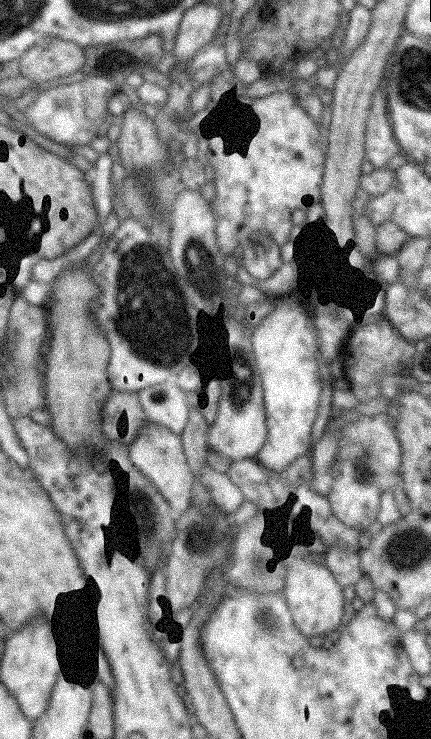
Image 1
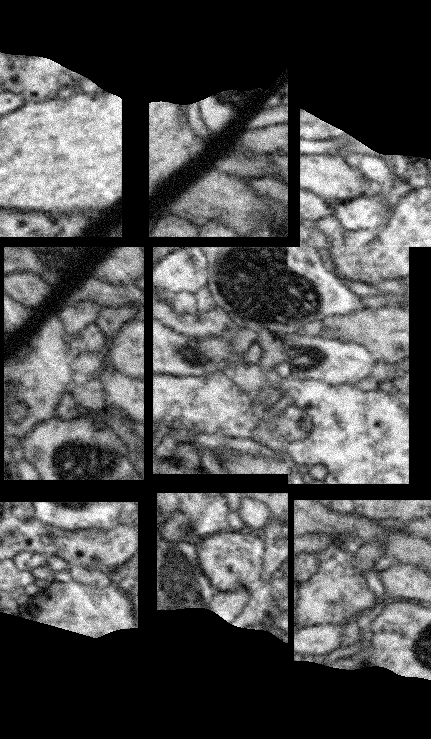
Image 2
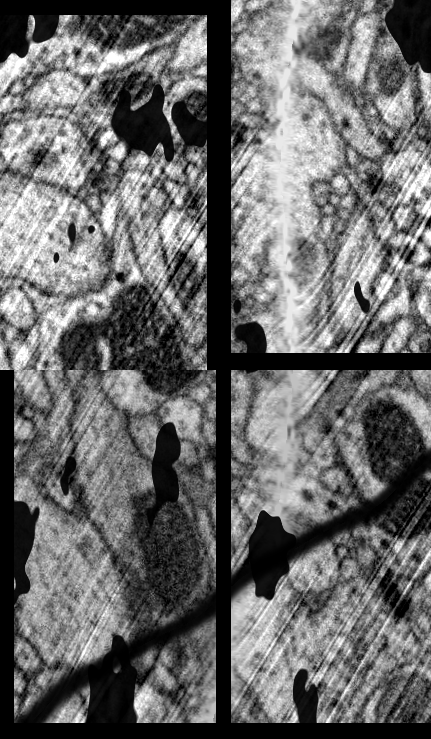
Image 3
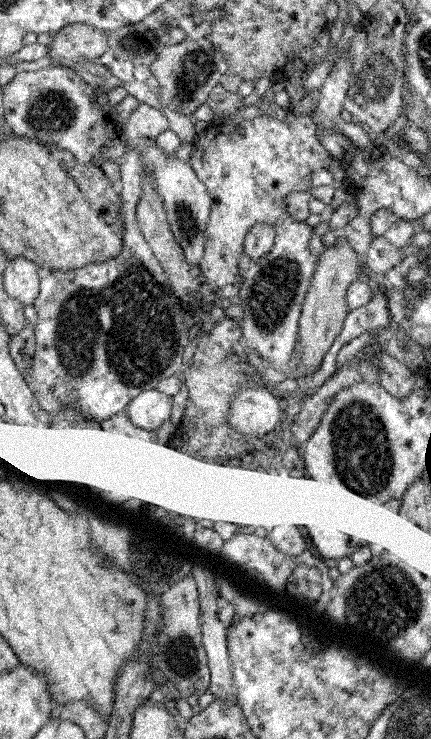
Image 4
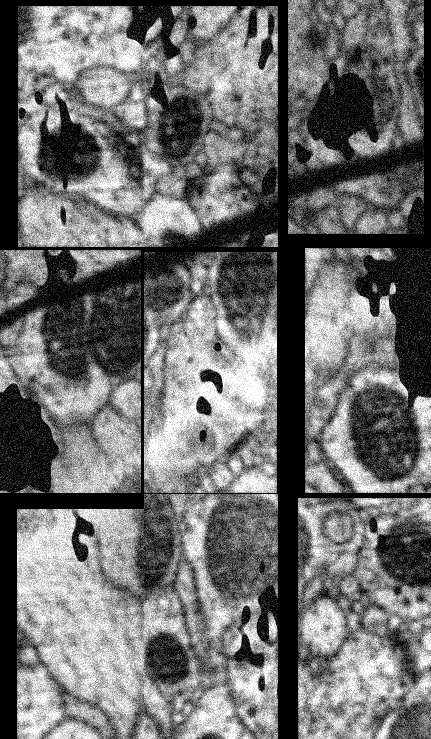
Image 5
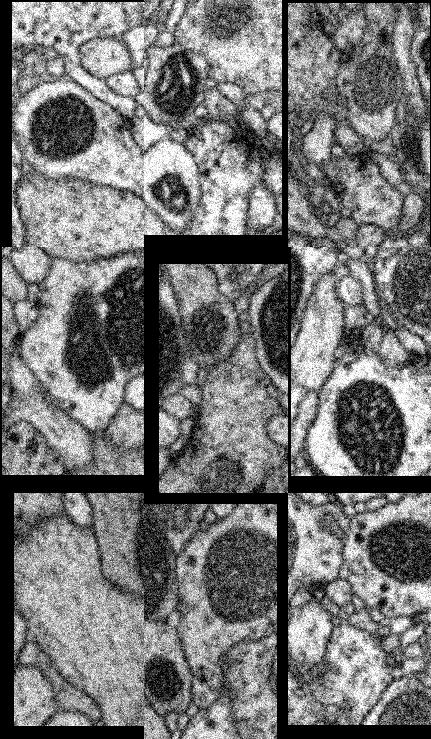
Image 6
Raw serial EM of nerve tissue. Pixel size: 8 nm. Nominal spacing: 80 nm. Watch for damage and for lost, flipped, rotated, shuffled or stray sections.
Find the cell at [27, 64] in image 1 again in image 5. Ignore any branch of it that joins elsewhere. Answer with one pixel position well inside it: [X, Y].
[108, 88]

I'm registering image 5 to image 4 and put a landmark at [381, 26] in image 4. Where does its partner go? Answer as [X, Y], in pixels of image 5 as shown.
[374, 59]

